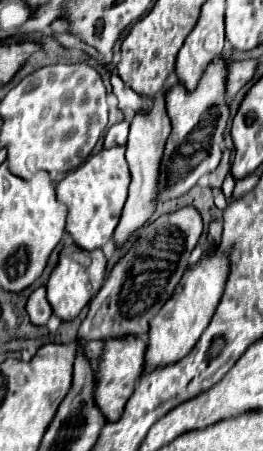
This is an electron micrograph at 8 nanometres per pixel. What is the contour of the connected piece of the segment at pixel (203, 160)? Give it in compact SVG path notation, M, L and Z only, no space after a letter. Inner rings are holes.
M234 54L226 56L218 56L216 60L212 60L202 74L202 80L198 82L198 86L188 92L182 82L172 84L170 88L166 88L164 92L164 100L166 100L166 114L172 122L172 134L166 142L166 150L162 156L162 164L160 164L160 198L178 198L182 194L186 194L200 176L216 170L216 166L220 164L220 156L222 156L222 142L224 142L224 130L226 130L226 122L230 116L230 108L228 102L224 98L226 92L226 70L228 70L228 62L238 60Z

